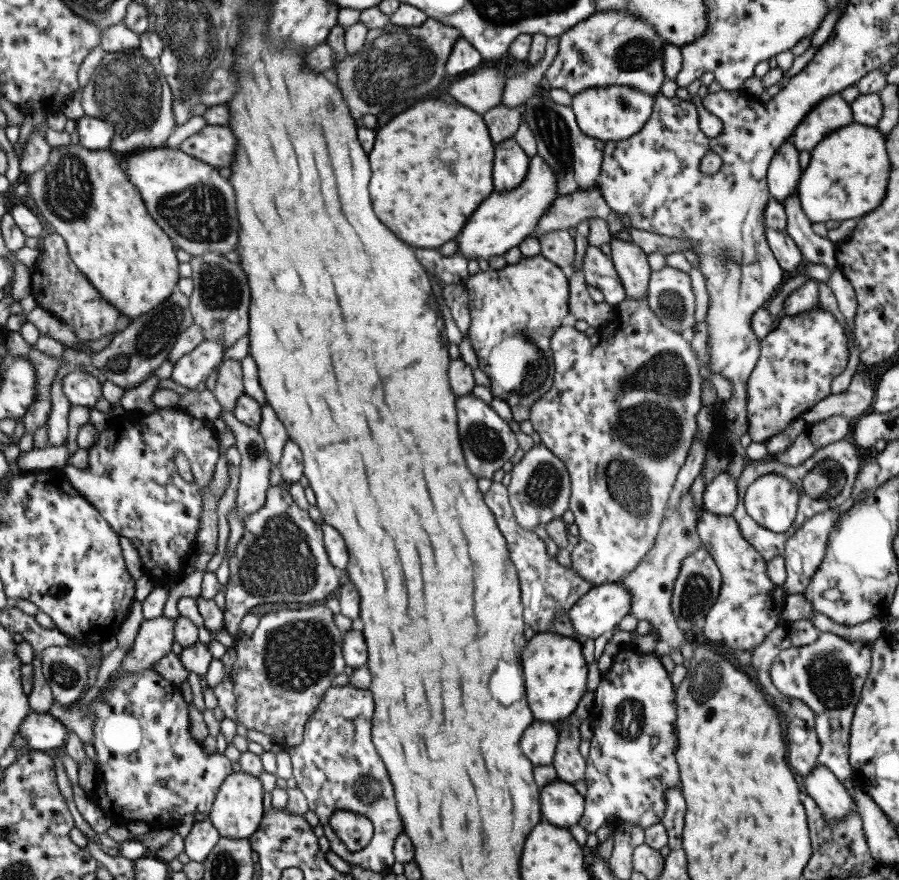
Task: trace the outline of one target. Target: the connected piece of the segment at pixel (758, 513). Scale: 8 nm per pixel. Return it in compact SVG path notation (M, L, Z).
M780 475L761 476L744 493L744 509L764 529L781 532L794 521L799 491Z

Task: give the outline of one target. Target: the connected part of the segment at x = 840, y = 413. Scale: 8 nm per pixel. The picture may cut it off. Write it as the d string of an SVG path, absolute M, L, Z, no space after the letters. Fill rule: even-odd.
M855 371L850 379L850 383L842 393L831 394L822 398L817 404L814 404L809 410L807 410L800 418L807 424L815 424L823 420L829 420L831 417L843 417L847 420L853 418L853 416L859 416L865 412L869 406L872 406L874 401L873 385L869 381L867 373Z

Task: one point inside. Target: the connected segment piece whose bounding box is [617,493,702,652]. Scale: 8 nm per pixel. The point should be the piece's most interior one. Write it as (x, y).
(650, 584)

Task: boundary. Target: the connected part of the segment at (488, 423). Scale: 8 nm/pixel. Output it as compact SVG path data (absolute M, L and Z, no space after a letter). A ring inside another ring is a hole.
M471 394L457 396L455 399L457 434L462 445L465 466L472 476L491 479L495 470L501 469L505 462L518 450L517 435L509 429L508 423L501 420L482 400Z

